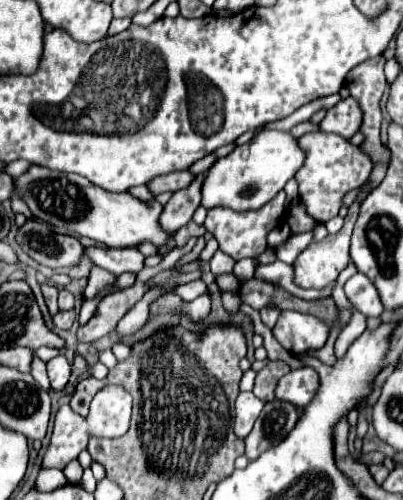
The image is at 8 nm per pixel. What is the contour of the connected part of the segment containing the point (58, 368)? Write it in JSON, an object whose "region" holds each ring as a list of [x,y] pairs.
{"region":[[[63,354],[55,356],[53,360],[47,362],[47,374],[49,374],[49,382],[53,390],[61,390],[67,386],[69,376],[71,376],[71,364],[67,362],[67,358]]]}

